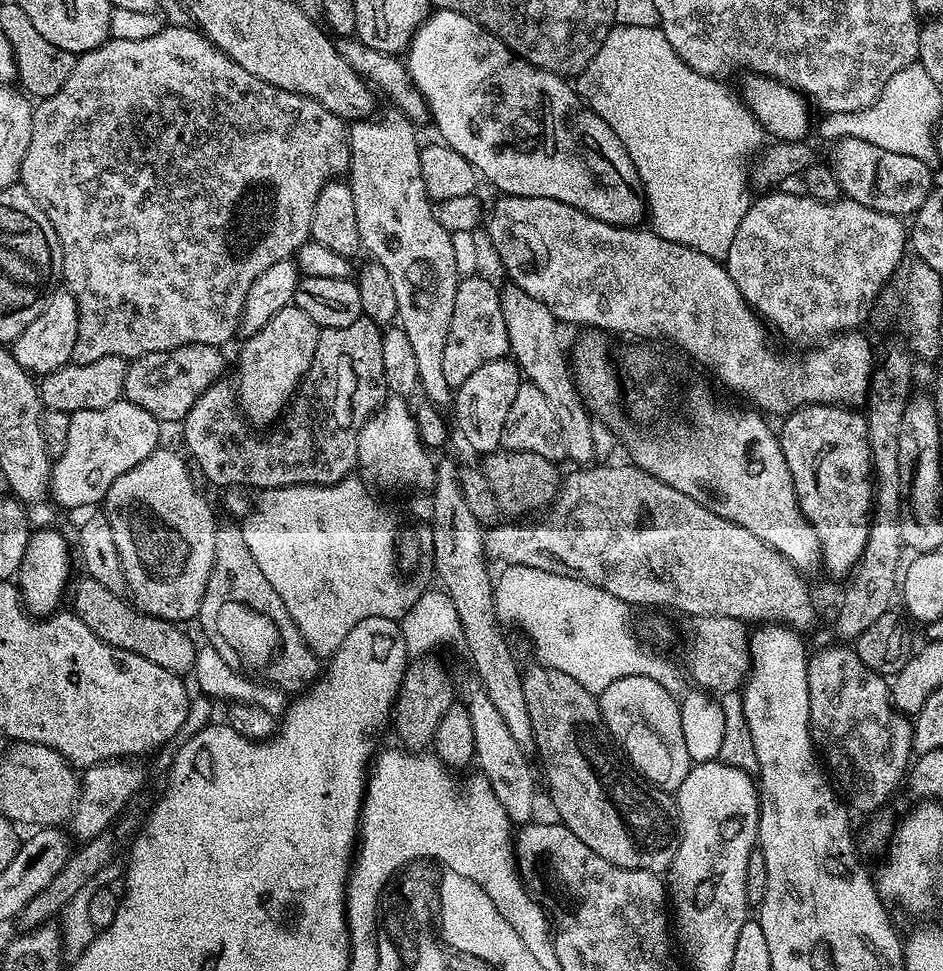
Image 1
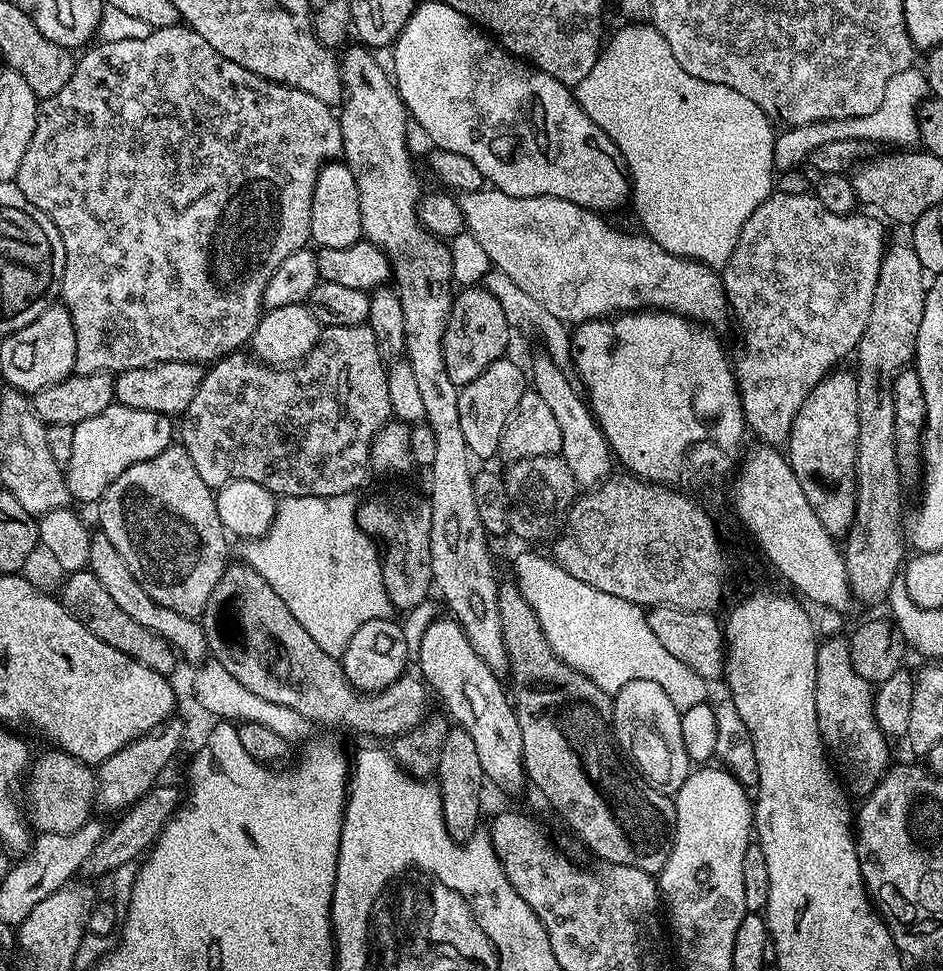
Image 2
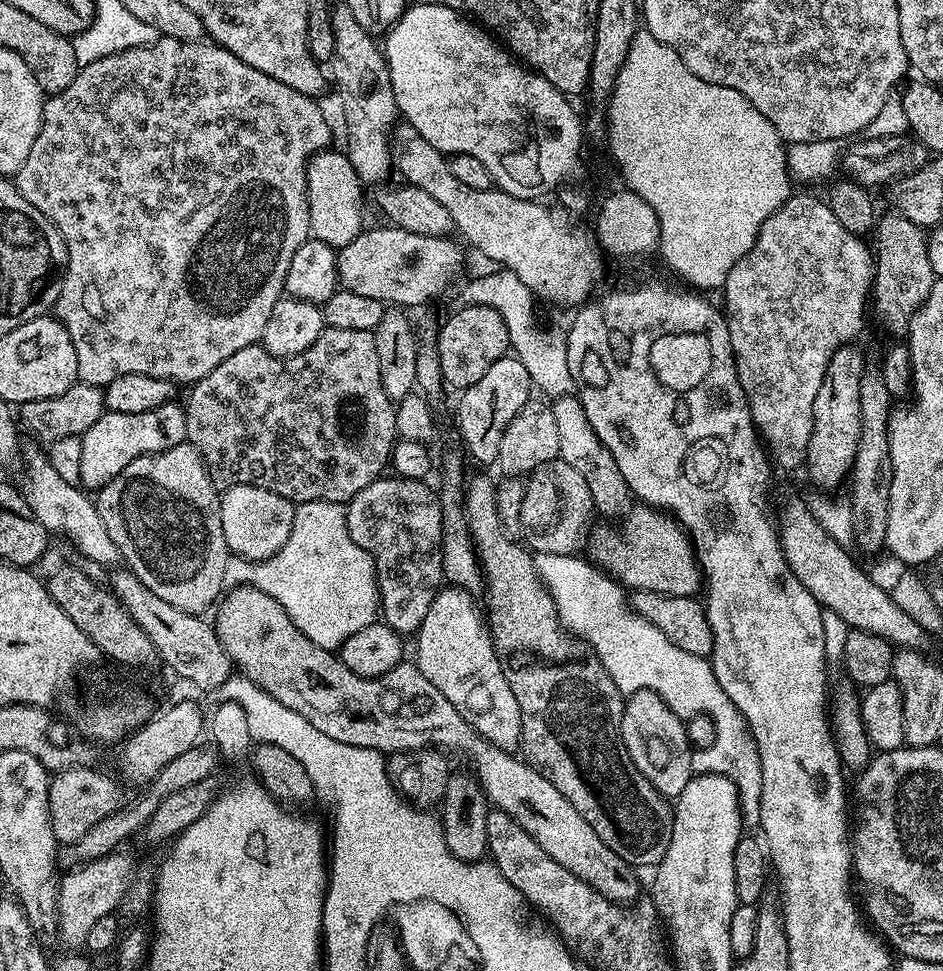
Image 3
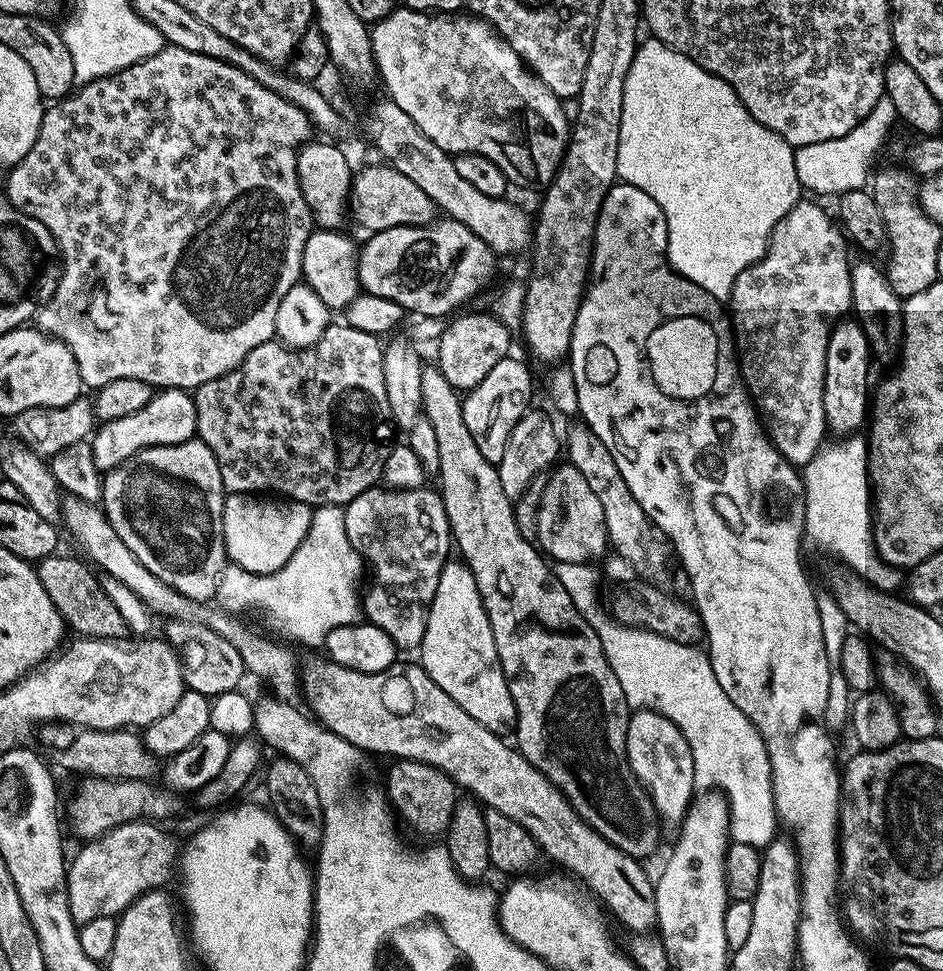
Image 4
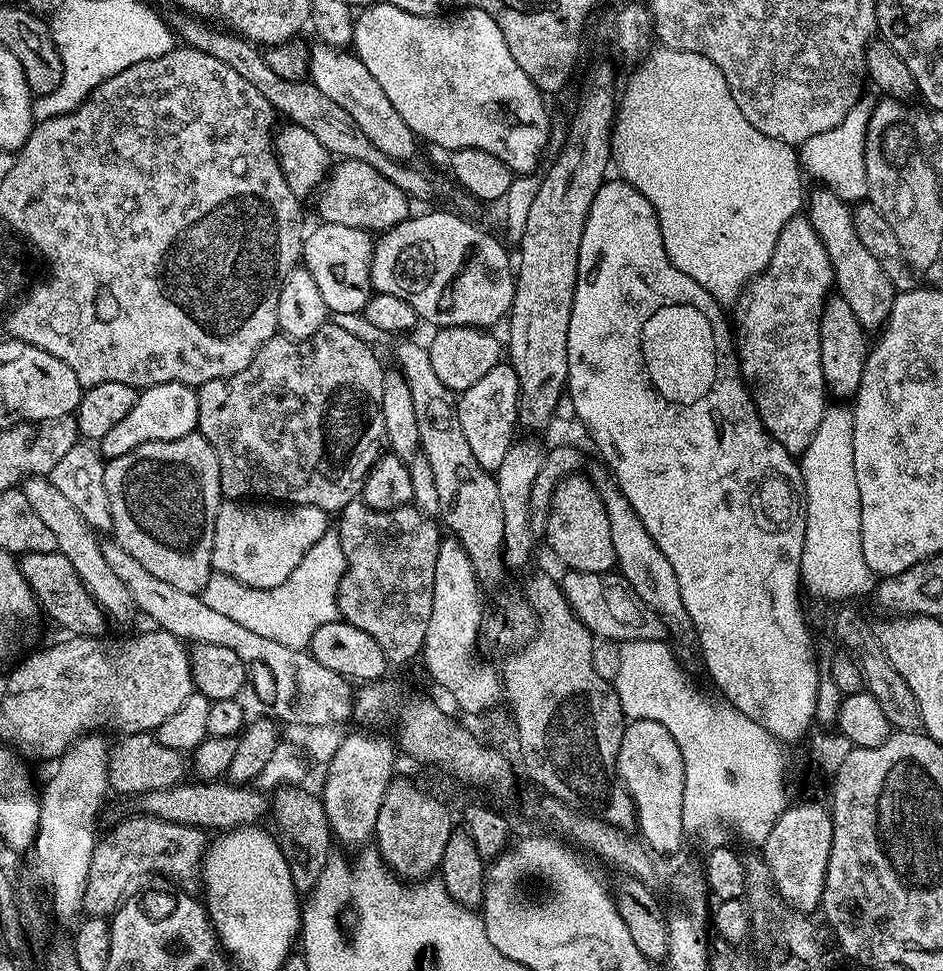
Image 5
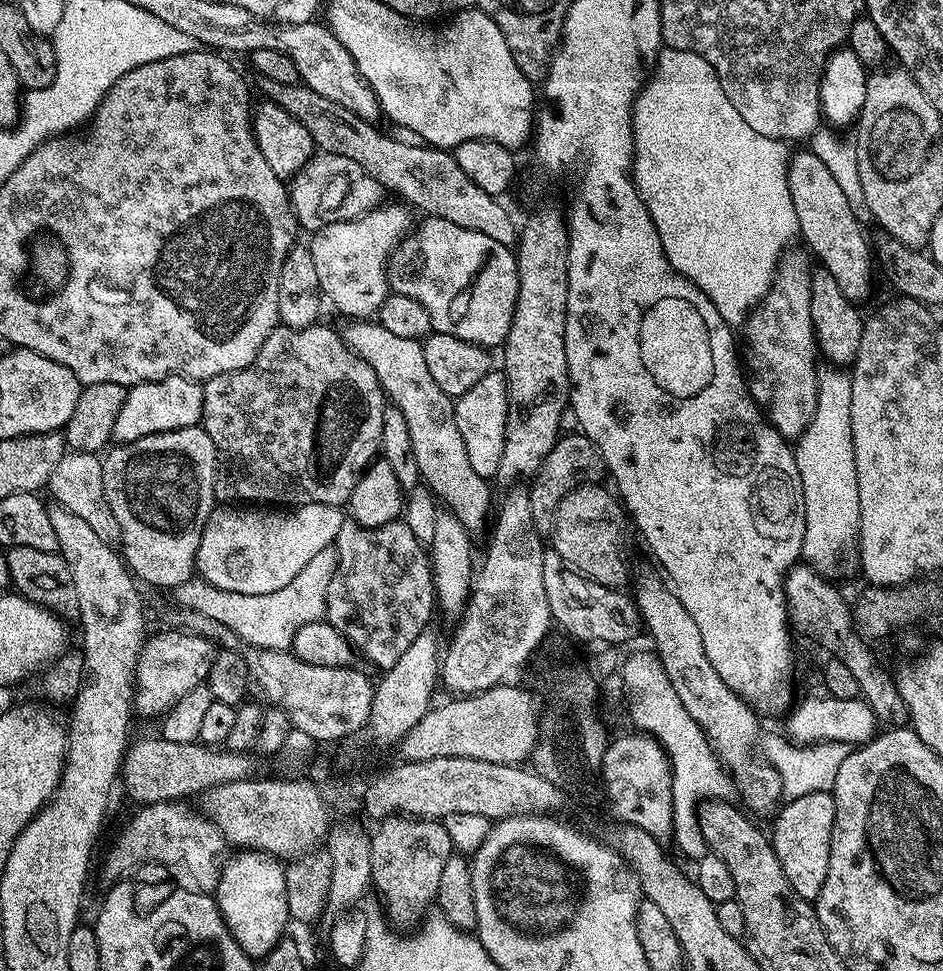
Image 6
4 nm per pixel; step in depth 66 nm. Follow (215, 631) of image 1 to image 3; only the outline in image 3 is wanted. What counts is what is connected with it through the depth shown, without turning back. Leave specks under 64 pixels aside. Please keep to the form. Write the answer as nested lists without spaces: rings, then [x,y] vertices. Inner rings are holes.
[[[243,583],[232,586],[223,593],[222,599],[215,605],[216,620],[214,627],[218,642],[226,650],[239,675],[254,681],[266,694],[278,698],[282,706],[290,706],[294,714],[302,714],[310,726],[314,726],[322,734],[334,738],[334,742],[346,742],[346,746],[362,746],[370,750],[378,750],[385,754],[416,754],[419,748],[428,748],[433,744],[444,752],[464,752],[464,756],[476,767],[474,777],[484,793],[487,803],[493,809],[505,812],[558,866],[570,870],[591,886],[598,894],[615,904],[631,905],[641,895],[640,884],[636,881],[637,873],[627,864],[623,864],[618,856],[610,850],[574,806],[538,770],[534,770],[523,759],[515,760],[507,751],[495,748],[483,740],[475,730],[450,706],[446,694],[422,674],[422,670],[414,662],[395,664],[386,674],[381,676],[359,676],[344,664],[343,659],[335,651],[318,647],[294,624],[286,610],[270,594]]]

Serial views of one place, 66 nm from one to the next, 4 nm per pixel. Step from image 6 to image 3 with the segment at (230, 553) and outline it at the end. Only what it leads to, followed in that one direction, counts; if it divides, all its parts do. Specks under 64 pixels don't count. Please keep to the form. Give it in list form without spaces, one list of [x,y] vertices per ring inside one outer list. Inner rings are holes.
[[[229,484],[220,492],[222,534],[226,534],[229,553],[245,556],[248,562],[269,560],[290,538],[296,505],[262,486]]]

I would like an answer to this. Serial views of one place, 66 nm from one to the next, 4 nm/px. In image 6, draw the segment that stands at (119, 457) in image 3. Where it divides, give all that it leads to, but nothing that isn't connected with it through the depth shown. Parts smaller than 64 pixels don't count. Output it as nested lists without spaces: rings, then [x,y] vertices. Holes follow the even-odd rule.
[[[167,376],[164,380],[134,384],[128,389],[126,402],[122,402],[122,410],[118,410],[112,440],[116,444],[129,444],[150,434],[197,427],[202,421],[203,397],[203,387],[185,376]]]

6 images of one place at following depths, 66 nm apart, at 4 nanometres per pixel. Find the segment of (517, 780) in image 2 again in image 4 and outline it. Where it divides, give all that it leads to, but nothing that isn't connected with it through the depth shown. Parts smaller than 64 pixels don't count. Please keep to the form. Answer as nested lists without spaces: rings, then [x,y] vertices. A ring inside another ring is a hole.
[[[459,558],[447,561],[438,577],[437,589],[434,591],[432,605],[428,610],[426,628],[422,634],[422,642],[418,649],[418,663],[434,678],[474,722],[482,722],[490,731],[500,734],[503,728],[511,729],[516,723],[516,707],[514,698],[510,698],[508,683],[498,658],[498,650],[494,642],[494,634],[490,620],[486,618],[486,610],[482,606],[482,598],[478,594],[478,586],[474,582],[474,574],[470,574],[467,564]]]

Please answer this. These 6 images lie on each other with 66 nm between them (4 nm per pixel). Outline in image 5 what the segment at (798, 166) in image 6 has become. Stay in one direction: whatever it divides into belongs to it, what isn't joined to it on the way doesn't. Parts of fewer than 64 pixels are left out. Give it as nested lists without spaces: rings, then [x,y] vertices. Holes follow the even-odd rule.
[[[816,186],[806,196],[806,219],[818,234],[822,246],[826,246],[835,291],[846,302],[846,306],[850,306],[854,318],[858,318],[860,325],[869,334],[883,328],[892,309],[892,299],[898,293],[892,287],[890,278],[886,278],[882,266],[878,266],[878,261],[866,251],[866,246],[862,246],[862,241],[858,239],[852,221],[852,208],[825,186]]]

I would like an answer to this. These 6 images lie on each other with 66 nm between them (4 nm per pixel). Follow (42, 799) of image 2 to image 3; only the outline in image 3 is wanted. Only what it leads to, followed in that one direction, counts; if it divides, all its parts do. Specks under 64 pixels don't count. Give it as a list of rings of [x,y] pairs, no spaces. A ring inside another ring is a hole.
[[[96,766],[66,768],[57,771],[48,781],[48,813],[56,839],[61,845],[71,846],[78,843],[102,818],[114,814],[125,803],[126,796],[120,789],[121,781],[111,780],[98,769]]]

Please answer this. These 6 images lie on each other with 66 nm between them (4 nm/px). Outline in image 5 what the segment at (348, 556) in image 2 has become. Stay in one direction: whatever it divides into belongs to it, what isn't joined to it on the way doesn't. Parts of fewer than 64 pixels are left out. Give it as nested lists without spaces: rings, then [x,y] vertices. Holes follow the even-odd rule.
[[[329,530],[298,562],[298,566],[282,582],[282,586],[273,588],[251,588],[226,574],[213,571],[212,577],[198,594],[206,602],[206,606],[233,619],[234,622],[261,635],[281,642],[291,649],[305,649],[314,636],[314,631],[322,625],[339,619],[340,610],[336,604],[336,594],[343,572],[347,568],[347,560],[343,556],[342,543],[336,530]]]

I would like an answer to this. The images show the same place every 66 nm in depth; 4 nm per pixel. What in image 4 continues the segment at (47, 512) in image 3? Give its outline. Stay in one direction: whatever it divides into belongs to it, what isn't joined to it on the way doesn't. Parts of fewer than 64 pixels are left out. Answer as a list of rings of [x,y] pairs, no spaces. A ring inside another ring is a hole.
[[[65,495],[60,506],[59,519],[64,520],[64,528],[70,535],[76,539],[76,544],[85,552],[83,555],[87,557],[91,563],[95,565],[99,571],[106,575],[112,575],[118,582],[128,586],[141,599],[141,602],[148,607],[149,613],[164,616],[168,620],[185,620],[191,624],[202,624],[209,628],[222,638],[226,638],[226,642],[230,642],[230,646],[234,646],[234,650],[238,650],[238,654],[242,654],[242,662],[245,669],[249,673],[252,672],[269,688],[271,695],[275,699],[283,702],[291,701],[291,696],[298,692],[298,664],[291,660],[286,653],[280,648],[275,648],[272,644],[267,644],[264,640],[259,640],[256,636],[251,636],[248,632],[243,632],[236,625],[237,617],[229,614],[219,607],[209,606],[207,603],[190,600],[178,594],[176,590],[170,586],[166,586],[161,579],[154,578],[154,574],[150,574],[150,570],[146,570],[142,566],[142,562],[138,562],[138,558],[134,558],[134,554],[130,554],[130,550],[126,547],[126,542],[122,542],[122,538],[118,538],[118,534],[114,531],[114,526],[110,526],[110,522],[104,517],[103,511],[95,505],[87,504],[84,500],[80,500],[76,496]]]

